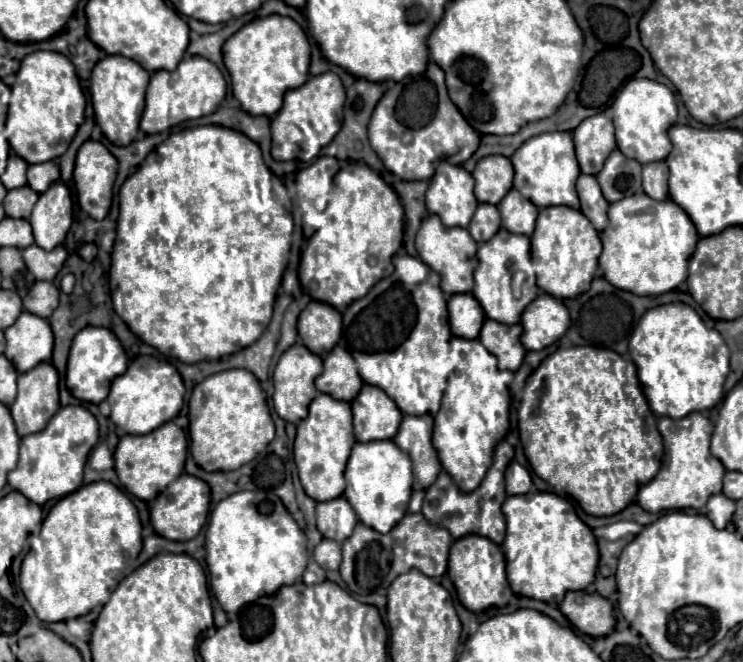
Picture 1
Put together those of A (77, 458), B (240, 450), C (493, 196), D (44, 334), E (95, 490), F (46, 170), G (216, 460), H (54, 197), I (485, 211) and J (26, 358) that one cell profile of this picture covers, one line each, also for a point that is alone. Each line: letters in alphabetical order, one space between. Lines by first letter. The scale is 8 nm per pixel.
A
B G
C
D J
E
F
H
I

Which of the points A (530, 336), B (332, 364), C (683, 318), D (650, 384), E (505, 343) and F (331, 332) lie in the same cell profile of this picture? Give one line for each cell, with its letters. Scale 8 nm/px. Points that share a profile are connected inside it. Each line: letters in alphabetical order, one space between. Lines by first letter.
A
B
C D
E
F

